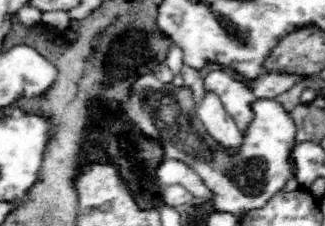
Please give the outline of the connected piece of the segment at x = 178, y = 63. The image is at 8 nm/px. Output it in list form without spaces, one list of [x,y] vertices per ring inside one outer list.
[[[172,46],[172,48],[170,48],[170,52],[168,52],[168,56],[166,56],[166,64],[170,66],[170,70],[172,70],[174,74],[180,72],[180,68],[182,68],[182,50],[180,50],[180,46]]]

